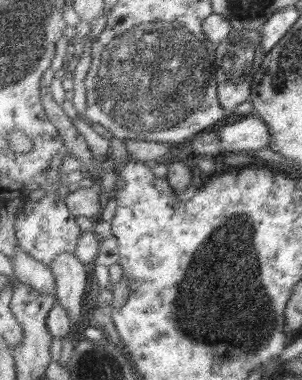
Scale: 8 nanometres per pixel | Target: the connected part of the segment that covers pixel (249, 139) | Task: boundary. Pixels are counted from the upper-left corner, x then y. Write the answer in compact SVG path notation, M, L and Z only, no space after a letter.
M253 113L222 126L216 132L218 142L222 146L221 155L264 149L268 147L272 137L262 118Z

